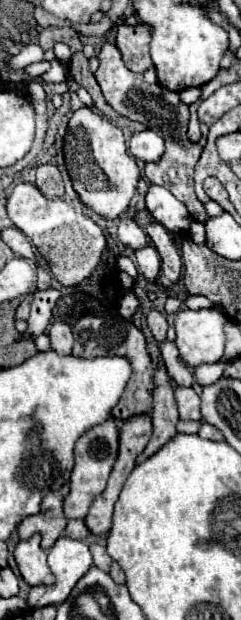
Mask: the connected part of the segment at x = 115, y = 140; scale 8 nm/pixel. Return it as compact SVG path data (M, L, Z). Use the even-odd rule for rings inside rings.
M81 107L73 113L67 125L65 133L65 165L73 181L73 189L79 193L81 201L95 211L97 215L105 219L123 219L119 239L131 249L139 249L147 245L147 235L143 229L135 225L135 221L125 219L125 211L129 207L131 197L137 191L137 181L141 175L141 169L137 167L135 157L129 155L127 143L123 137L123 131L113 125L109 119L105 119L101 113L95 113L89 107Z

